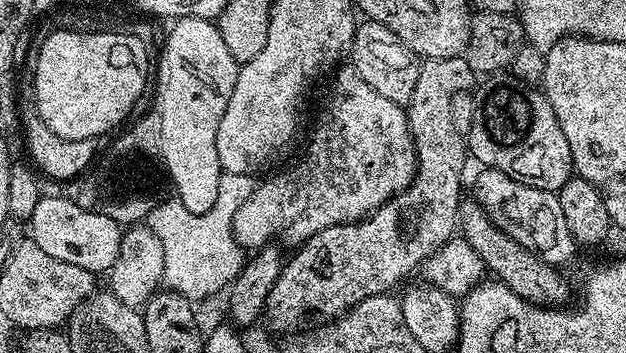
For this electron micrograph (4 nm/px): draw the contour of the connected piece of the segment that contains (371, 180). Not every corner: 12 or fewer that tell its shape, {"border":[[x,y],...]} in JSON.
{"border":[[354,68],[233,216],[298,247],[415,181],[406,109]]}

